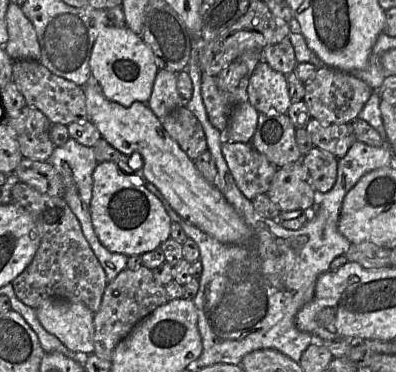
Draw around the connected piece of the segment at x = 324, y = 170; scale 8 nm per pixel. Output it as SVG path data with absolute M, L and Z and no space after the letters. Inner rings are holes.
M317 147L301 158L308 171L308 184L319 193L330 191L337 179L338 159Z

